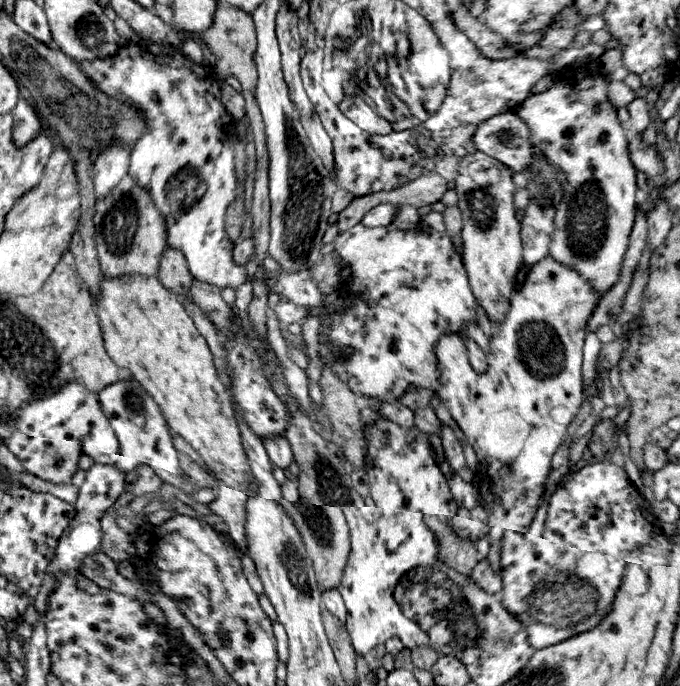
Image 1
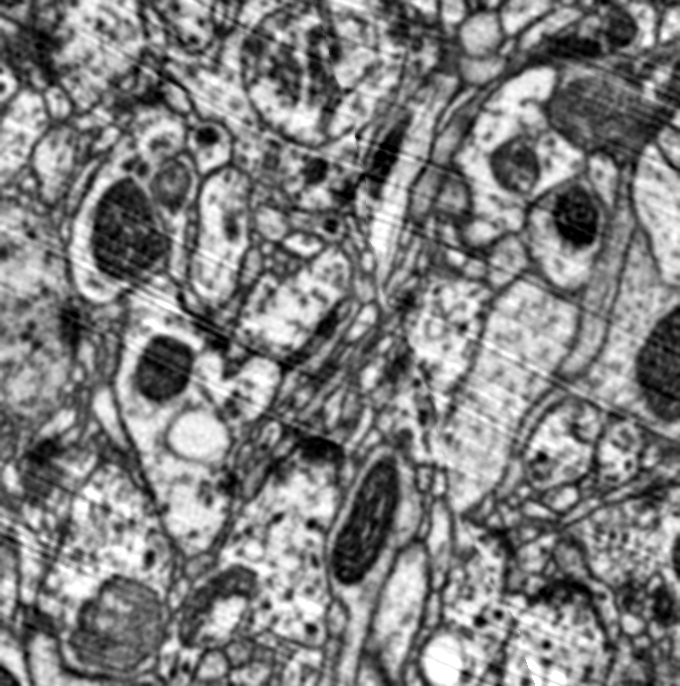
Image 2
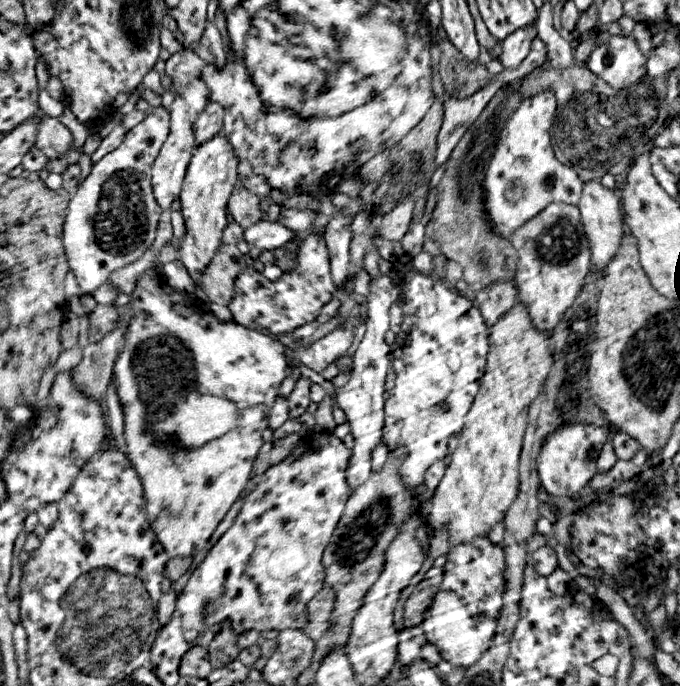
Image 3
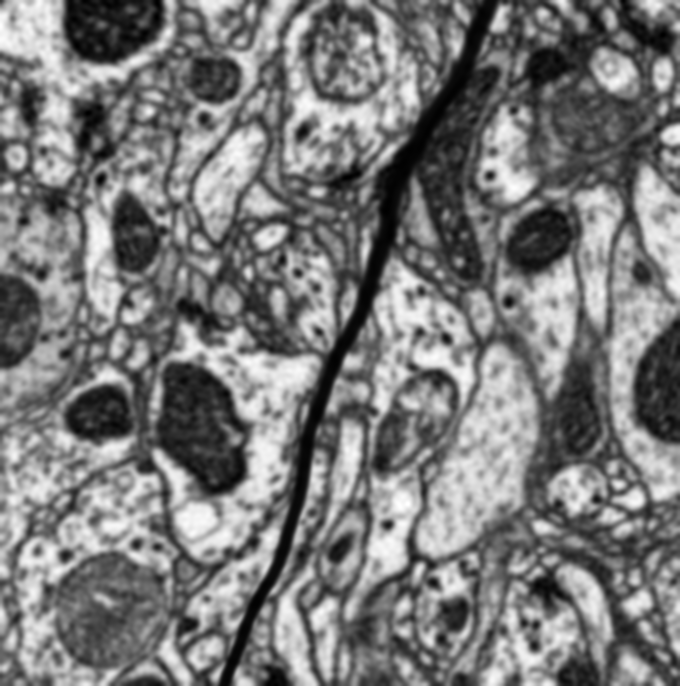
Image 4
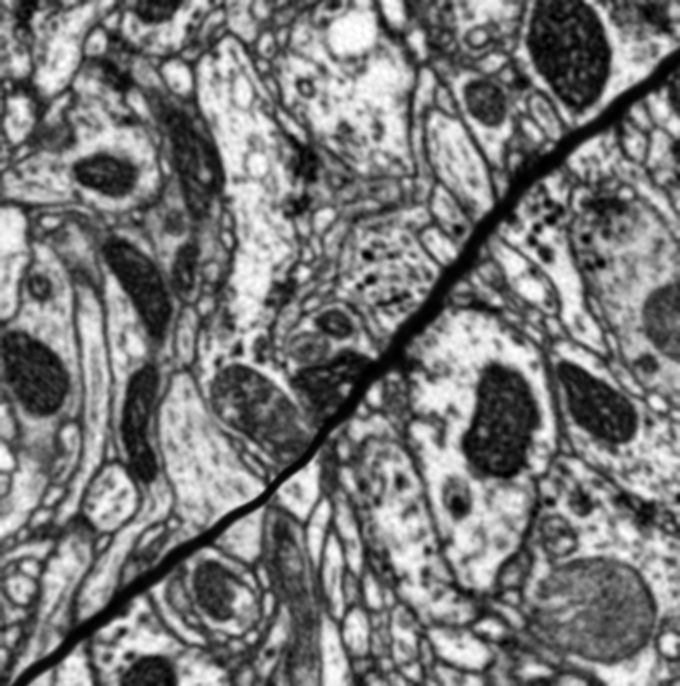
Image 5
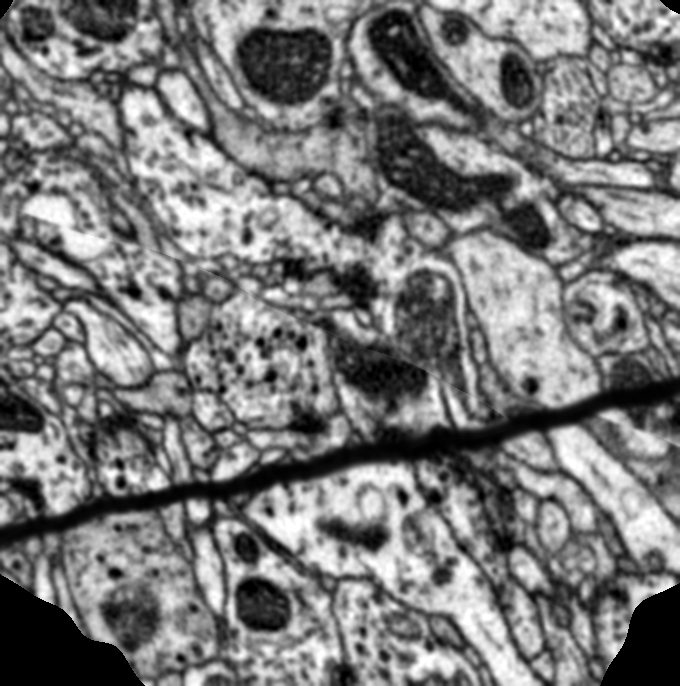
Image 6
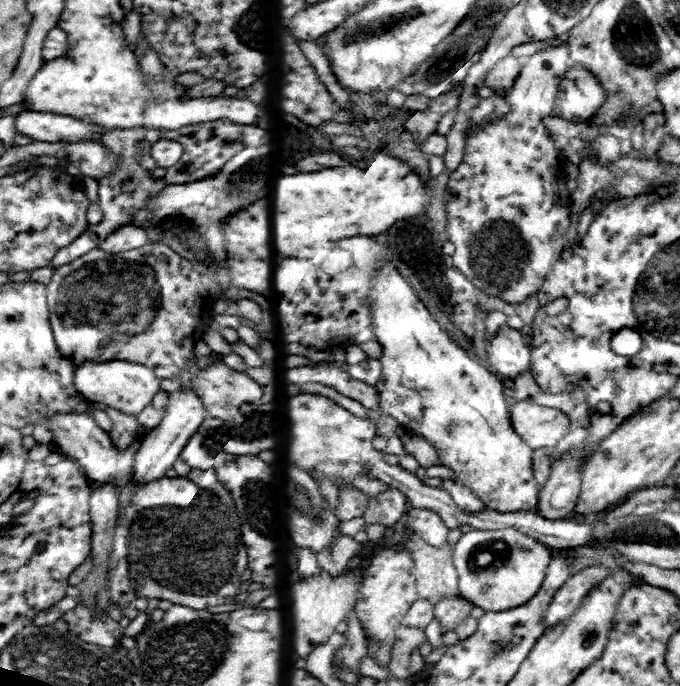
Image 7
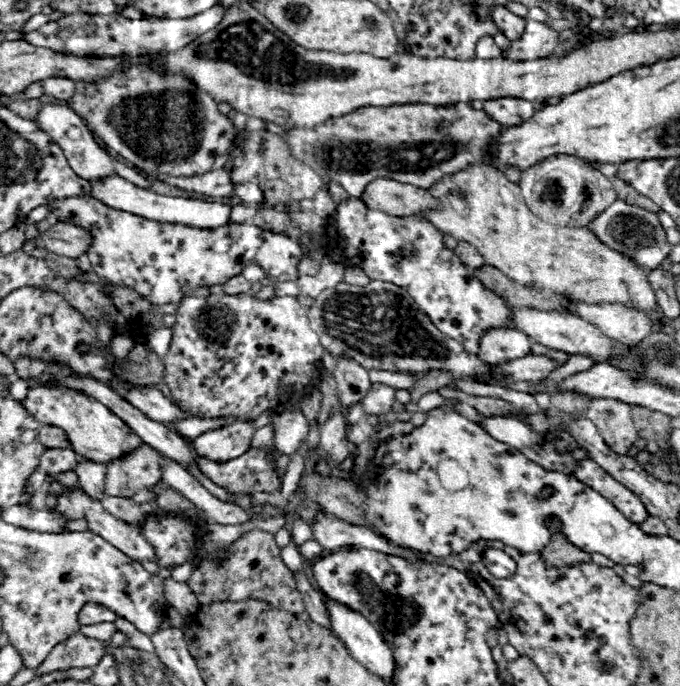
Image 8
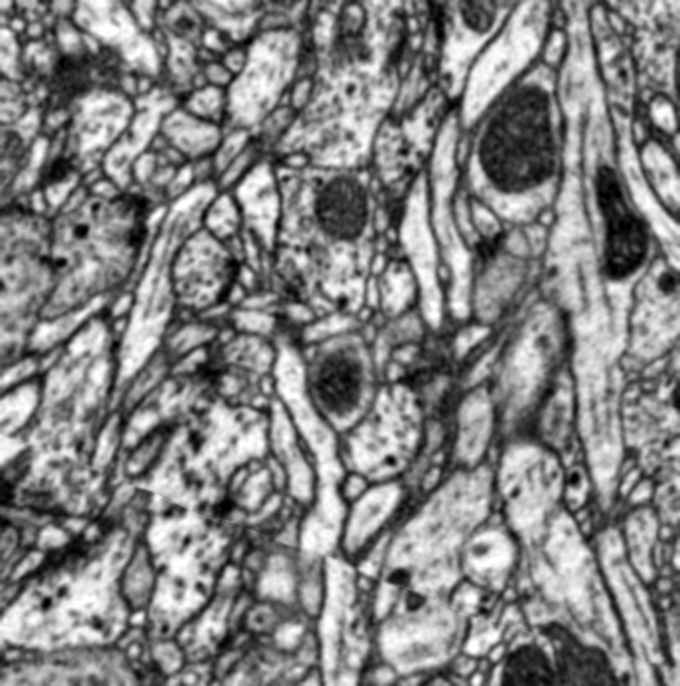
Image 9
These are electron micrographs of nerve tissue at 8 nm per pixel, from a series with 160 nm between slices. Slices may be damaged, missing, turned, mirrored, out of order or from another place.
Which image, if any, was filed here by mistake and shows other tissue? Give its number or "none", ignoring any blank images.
7

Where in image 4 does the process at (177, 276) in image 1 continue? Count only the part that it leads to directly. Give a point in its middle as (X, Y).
(476, 303)

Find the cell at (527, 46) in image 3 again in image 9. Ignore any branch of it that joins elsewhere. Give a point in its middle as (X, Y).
(443, 174)

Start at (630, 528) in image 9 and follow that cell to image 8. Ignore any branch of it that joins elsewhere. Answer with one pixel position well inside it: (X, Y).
(539, 41)

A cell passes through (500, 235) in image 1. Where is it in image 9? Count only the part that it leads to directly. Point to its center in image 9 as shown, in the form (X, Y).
(274, 57)

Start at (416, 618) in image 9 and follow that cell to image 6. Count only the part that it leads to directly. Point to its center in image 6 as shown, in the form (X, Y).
(517, 299)

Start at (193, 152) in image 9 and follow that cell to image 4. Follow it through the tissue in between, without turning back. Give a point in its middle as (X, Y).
(258, 203)

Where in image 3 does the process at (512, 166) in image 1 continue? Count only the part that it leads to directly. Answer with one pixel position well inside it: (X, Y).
(211, 122)

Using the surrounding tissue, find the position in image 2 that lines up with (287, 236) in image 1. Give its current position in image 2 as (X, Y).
(396, 213)

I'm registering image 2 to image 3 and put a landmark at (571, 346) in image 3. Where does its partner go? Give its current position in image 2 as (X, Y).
(583, 347)

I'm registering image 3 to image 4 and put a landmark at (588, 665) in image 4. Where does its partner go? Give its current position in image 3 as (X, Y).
(620, 680)

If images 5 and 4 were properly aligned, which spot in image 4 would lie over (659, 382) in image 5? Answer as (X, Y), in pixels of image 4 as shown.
(29, 382)

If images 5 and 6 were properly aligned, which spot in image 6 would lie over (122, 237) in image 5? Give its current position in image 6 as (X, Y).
(357, 97)

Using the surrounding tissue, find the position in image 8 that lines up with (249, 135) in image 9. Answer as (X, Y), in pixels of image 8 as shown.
(126, 423)

